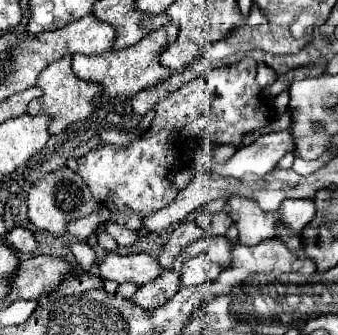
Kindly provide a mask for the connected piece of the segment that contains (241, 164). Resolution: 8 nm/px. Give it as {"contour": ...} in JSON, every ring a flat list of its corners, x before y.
{"contour":[[289,130,271,132,259,136,253,144,245,148,237,148,237,152,227,160,213,158,213,172,221,176,245,176,245,174,257,174,265,176,279,158,283,158,287,152,295,150,295,142]]}

